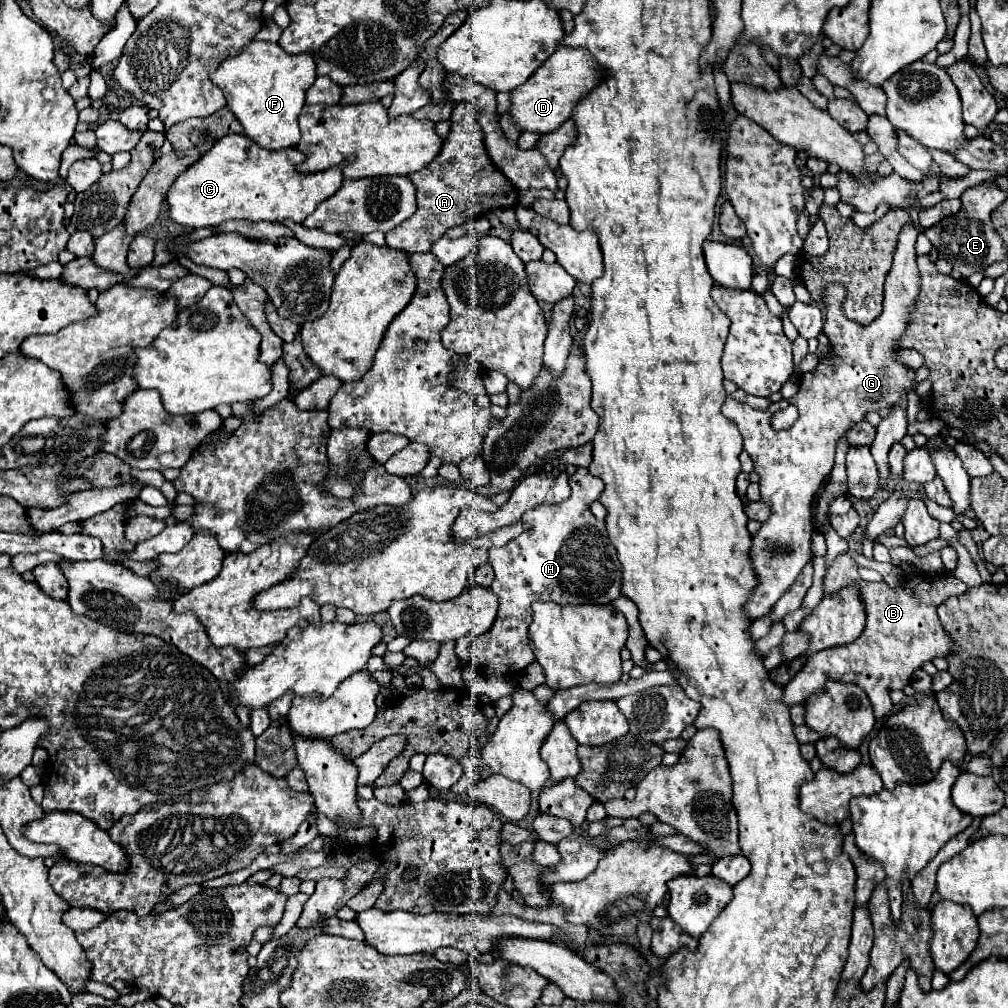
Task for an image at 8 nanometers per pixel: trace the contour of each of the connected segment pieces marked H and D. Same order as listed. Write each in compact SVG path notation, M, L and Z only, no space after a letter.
M578 467L570 477L570 487L572 495L560 503L560 507L542 505L534 511L526 511L522 523L526 523L528 529L504 547L490 549L490 565L496 573L490 589L498 597L500 607L488 633L476 637L468 649L458 649L456 645L456 655L464 669L470 667L470 661L488 661L476 669L486 677L504 677L504 673L510 673L510 661L522 661L522 669L534 663L528 639L528 625L534 617L532 601L608 605L620 597L622 565L616 547L608 539L606 525L590 513L590 503L602 495L604 483L586 467Z
M558 47L554 55L546 59L524 85L510 91L508 113L522 133L552 133L570 117L576 99L586 95L586 89L594 87L594 83L598 83L598 65L594 63L594 59L590 59L590 53L580 47Z

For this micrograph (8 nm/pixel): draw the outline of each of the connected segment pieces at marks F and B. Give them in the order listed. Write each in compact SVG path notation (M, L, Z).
M252 41L240 55L222 61L220 67L210 73L210 79L222 89L244 133L260 147L274 151L298 143L298 115L304 107L304 93L316 79L316 63L310 55L290 55L278 43Z
M846 553L838 555L834 563L828 567L824 577L824 595L834 595L844 587L858 587L860 599L866 609L866 627L862 635L850 645L832 647L810 655L804 669L796 673L796 677L786 685L782 701L792 707L798 703L806 703L810 695L824 691L828 681L842 681L860 685L872 707L876 719L882 719L892 713L894 705L890 701L890 691L904 689L910 685L910 677L918 671L926 661L936 657L948 657L954 649L954 639L944 631L936 607L950 595L960 595L968 591L968 585L958 581L954 575L910 575L902 581L900 587L888 587L886 581L868 583L860 579L858 565Z

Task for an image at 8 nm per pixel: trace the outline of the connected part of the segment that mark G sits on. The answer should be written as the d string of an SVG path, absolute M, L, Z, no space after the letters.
M910 223L900 231L898 247L890 275L886 277L888 295L884 311L870 325L862 327L842 315L842 299L846 289L842 285L830 285L826 289L826 323L824 335L832 343L832 351L820 359L818 367L802 375L800 389L794 395L792 403L798 407L800 417L796 423L784 431L776 431L770 423L772 415L784 409L788 403L772 403L766 411L752 409L750 405L734 399L726 399L722 415L730 419L742 439L744 451L754 461L754 471L760 475L760 495L762 501L770 507L772 515L762 523L760 531L752 537L750 563L756 571L758 585L750 593L750 601L744 605L744 611L750 619L760 619L768 615L774 603L794 585L796 577L804 565L812 559L810 539L814 533L812 505L814 495L822 487L822 481L832 471L836 441L858 421L864 419L864 413L878 411L880 407L890 407L902 401L908 389L914 389L914 371L898 363L894 351L894 339L902 335L908 323L908 311L914 305L920 287L920 275L916 269L916 243L918 231Z

